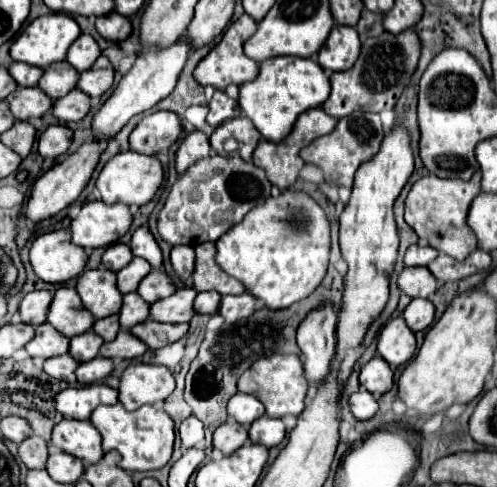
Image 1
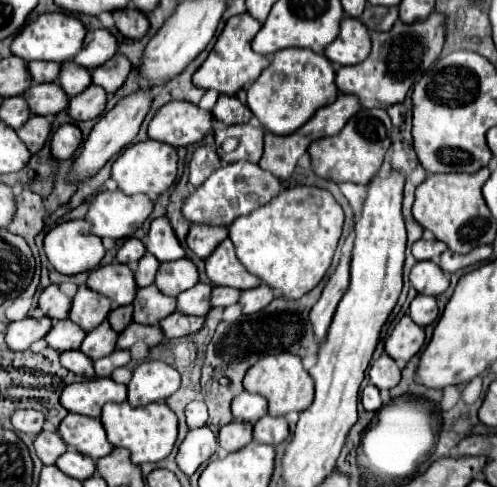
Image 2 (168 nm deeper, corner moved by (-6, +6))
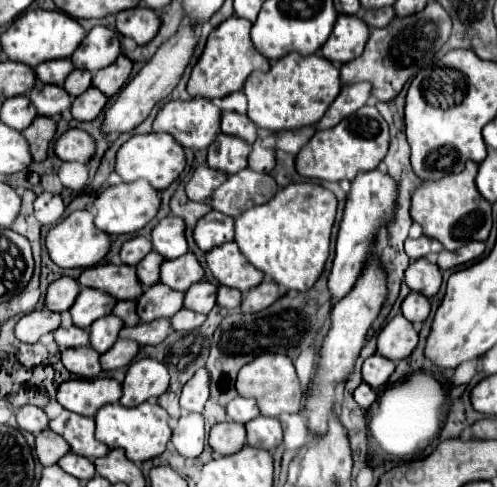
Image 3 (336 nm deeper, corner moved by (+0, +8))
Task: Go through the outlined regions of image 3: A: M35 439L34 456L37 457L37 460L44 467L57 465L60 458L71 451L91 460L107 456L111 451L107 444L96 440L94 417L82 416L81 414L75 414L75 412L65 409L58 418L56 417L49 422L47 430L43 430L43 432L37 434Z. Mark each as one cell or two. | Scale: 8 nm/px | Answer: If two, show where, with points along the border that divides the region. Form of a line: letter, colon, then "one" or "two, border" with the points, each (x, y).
A: two, border (49, 426), (69, 445), (71, 450)

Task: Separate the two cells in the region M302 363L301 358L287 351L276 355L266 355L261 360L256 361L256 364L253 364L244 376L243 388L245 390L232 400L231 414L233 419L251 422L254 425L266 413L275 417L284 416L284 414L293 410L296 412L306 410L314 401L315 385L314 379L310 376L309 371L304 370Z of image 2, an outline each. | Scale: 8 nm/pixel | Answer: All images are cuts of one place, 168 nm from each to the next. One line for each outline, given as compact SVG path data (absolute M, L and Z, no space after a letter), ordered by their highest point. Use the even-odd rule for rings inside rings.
M288 353L263 356L256 361L247 371L243 379L243 388L250 393L258 393L264 396L268 402L268 414L272 416L284 416L287 412L303 412L312 402L315 396L314 379L309 371L304 370L302 359Z
M244 390L235 396L231 403L233 419L251 422L253 425L268 413L268 402L261 394Z

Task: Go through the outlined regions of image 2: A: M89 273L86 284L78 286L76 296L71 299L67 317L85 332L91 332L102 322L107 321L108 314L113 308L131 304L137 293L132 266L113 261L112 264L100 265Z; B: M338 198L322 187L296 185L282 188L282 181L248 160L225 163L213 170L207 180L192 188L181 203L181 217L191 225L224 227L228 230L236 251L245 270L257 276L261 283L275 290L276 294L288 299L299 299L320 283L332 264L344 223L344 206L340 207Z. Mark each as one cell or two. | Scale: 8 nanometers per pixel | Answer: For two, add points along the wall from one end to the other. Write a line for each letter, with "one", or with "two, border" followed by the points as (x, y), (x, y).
A: two, border (84, 285), (98, 293), (102, 293), (111, 301), (114, 307)
B: two, border (282, 188), (265, 204), (240, 215), (226, 228)

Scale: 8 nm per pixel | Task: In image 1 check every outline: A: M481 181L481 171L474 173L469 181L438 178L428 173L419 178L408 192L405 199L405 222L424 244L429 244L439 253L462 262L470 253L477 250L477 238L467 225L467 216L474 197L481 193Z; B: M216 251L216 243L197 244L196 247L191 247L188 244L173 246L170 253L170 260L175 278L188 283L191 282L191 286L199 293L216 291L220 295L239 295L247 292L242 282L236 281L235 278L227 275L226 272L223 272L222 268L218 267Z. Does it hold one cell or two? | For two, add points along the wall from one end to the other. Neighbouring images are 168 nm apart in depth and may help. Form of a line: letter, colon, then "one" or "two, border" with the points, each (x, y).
A: one
B: two, border (195, 247), (194, 269), (191, 282)

